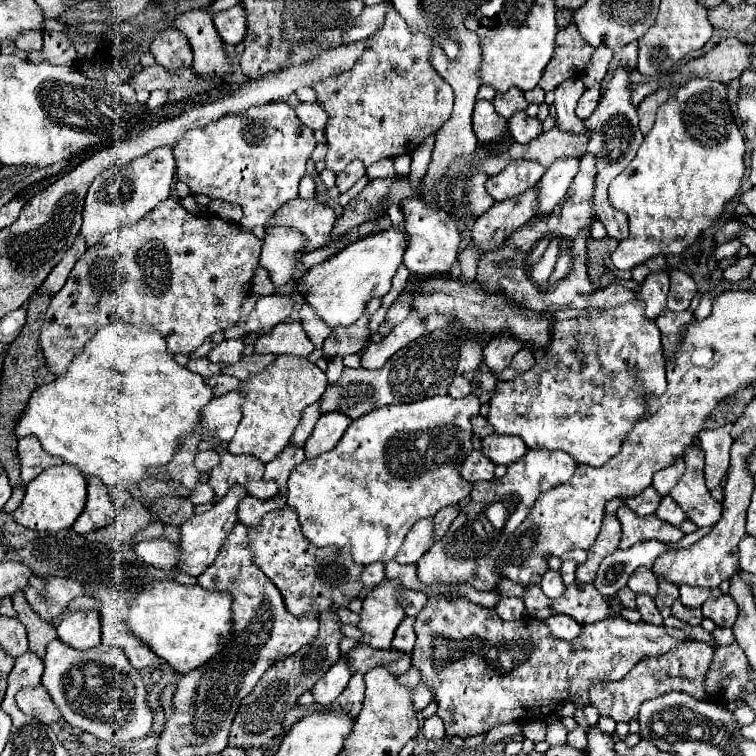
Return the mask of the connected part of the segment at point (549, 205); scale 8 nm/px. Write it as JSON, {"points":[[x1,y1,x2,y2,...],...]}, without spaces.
{"points":[[561,157,553,165,547,167,543,179,541,179,541,191,539,191,539,203,537,203,537,213,547,215,561,203,565,197,573,177,579,171,579,159,575,157]]}

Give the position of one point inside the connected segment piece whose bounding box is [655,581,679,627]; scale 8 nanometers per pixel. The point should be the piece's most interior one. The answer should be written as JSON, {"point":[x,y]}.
{"point":[667,594]}

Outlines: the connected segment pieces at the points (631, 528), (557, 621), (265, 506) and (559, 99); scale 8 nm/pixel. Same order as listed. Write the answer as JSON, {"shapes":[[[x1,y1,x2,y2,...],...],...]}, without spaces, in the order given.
{"shapes":[[[625,505,619,507,617,519,621,521,621,527,623,527,619,549,629,549,639,541,649,541,649,539,657,539,663,543,675,543,683,537,683,531,679,527,657,519,655,515,639,517]],[[563,613,547,617,545,623,547,623,549,631,551,631,557,639,563,639,563,641,575,639,575,637,579,635,579,631,581,631,581,625,579,625,575,619,571,619,569,615,563,615]],[[247,495,241,503,239,503,239,523,247,525,247,527,257,527,263,519,265,513,273,511,273,509,281,509,285,507,285,495,275,495,273,499,255,499,251,495]],[[581,79,575,81,565,81,555,89,555,113,559,119,559,129,569,131,569,133,581,133,585,131,585,125,581,119,575,115,575,107,579,97,583,95,585,85]]]}

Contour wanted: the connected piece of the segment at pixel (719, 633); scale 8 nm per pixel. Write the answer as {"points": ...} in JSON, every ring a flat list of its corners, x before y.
{"points":[[717,627,713,633,711,633,715,645,729,645,735,641,735,635,731,629,723,629,723,627]]}

